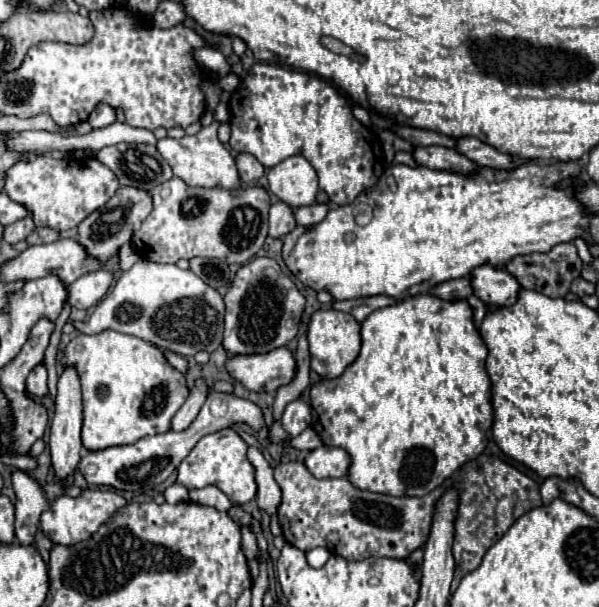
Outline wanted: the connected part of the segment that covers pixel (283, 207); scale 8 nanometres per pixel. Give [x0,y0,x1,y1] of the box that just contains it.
[269,202,297,238]

